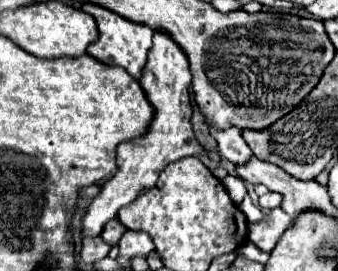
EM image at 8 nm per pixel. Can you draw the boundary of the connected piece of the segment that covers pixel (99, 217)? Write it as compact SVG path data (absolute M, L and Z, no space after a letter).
M156 29L152 47L148 51L148 61L142 67L140 85L146 91L150 103L154 105L154 123L150 125L150 131L142 139L126 141L118 145L118 171L112 179L100 185L100 193L90 201L86 207L86 213L82 217L82 231L80 237L98 237L104 231L104 225L112 221L118 211L130 203L134 203L144 191L150 191L154 183L158 181L158 175L162 167L166 167L172 161L178 161L188 155L206 154L207 150L198 145L192 133L192 105L190 105L190 89L192 75L190 75L190 63L186 53L180 49L180 45L164 31Z

